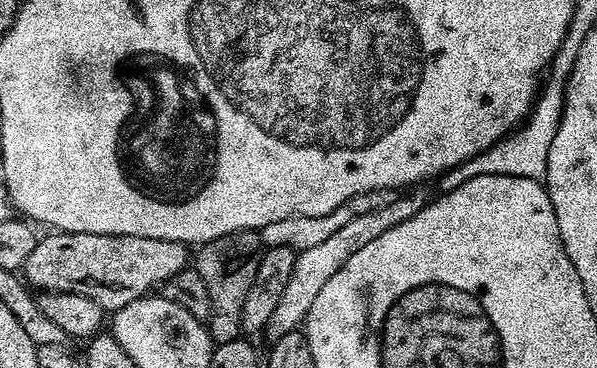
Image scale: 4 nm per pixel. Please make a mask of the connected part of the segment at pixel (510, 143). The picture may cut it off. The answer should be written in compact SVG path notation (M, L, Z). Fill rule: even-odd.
M552 69L547 72L536 101L532 105L532 114L528 116L523 126L515 133L498 140L490 149L478 153L473 159L467 159L465 163L460 163L457 167L445 171L438 179L439 190L441 192L453 191L468 179L486 177L487 175L543 180L550 157L550 145L554 142L554 133L558 133L560 112L563 110L562 75L560 79L559 73Z

